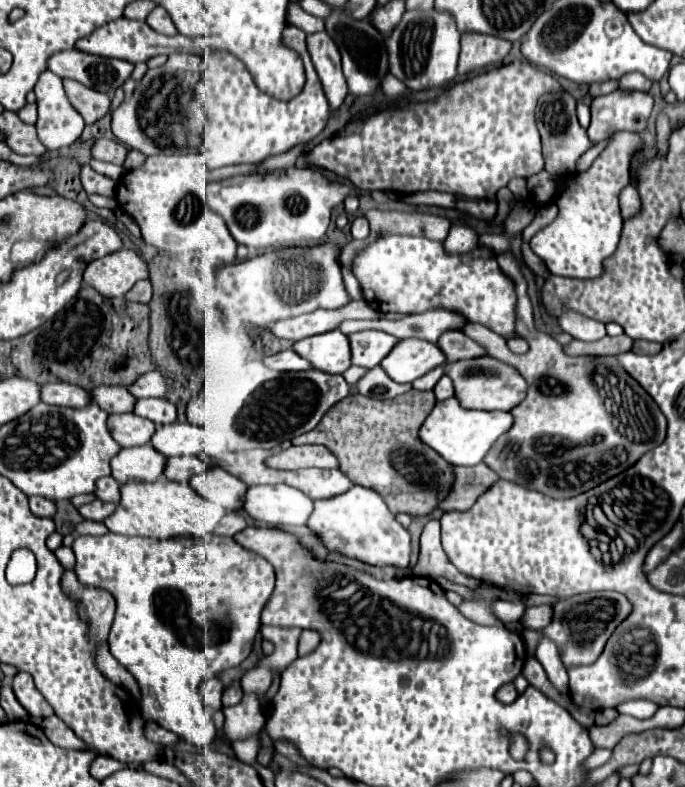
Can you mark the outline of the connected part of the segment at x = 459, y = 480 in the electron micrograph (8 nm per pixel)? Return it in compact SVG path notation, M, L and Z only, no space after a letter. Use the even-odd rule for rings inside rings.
M476 464L472 468L454 466L454 474L456 484L452 486L452 494L448 494L448 498L438 506L444 512L470 510L476 498L498 480L498 474L494 474L486 464Z

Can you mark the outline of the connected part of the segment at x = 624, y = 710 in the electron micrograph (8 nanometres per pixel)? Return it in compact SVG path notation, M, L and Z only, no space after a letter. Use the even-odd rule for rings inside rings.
M642 699L629 700L620 704L620 708L617 708L617 711L620 714L634 714L633 717L635 718L638 718L638 716L648 716L648 718L652 717L656 712L650 710L652 714L646 714L646 704L650 704L650 701ZM642 706L644 706L644 708L642 708ZM638 712L640 712L640 714L638 714Z

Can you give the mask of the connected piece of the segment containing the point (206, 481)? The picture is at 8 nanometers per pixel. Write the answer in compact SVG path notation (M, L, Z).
M214 466L212 470L204 470L204 474L194 474L190 478L190 486L206 500L224 506L226 510L238 510L244 504L248 486L240 482L236 476L226 470Z

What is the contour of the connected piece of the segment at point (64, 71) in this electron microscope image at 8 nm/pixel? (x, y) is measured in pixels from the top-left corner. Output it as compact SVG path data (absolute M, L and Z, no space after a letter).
M72 48L72 50L62 50L62 54L54 54L52 58L48 58L48 70L52 70L60 78L78 80L85 86L112 96L114 90L120 88L126 82L126 78L132 74L134 64L126 60L92 56Z

